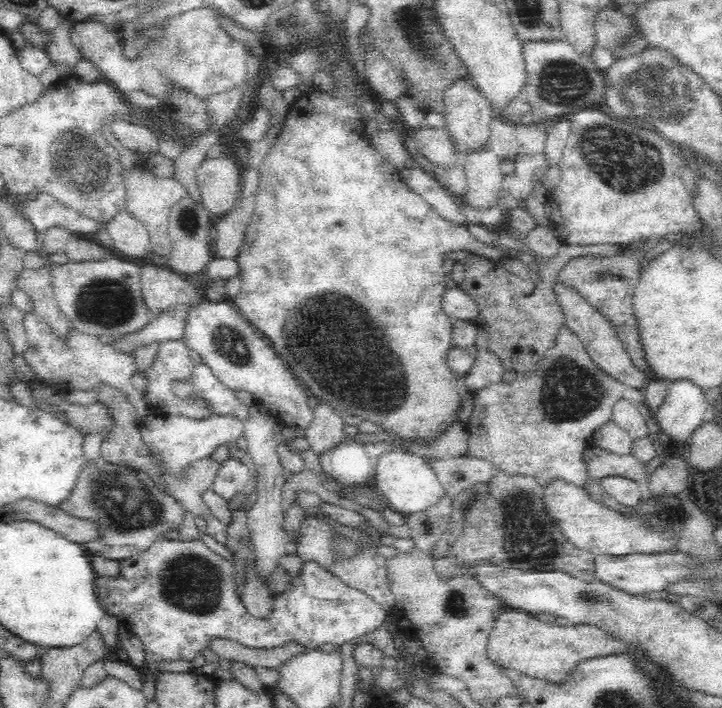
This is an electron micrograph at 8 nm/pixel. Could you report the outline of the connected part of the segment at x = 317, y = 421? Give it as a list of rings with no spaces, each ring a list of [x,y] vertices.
[[[320,402],[318,408],[314,410],[314,420],[312,420],[310,428],[304,430],[304,436],[310,442],[312,454],[316,458],[322,458],[332,448],[342,444],[346,440],[346,434],[344,434],[346,424],[348,424],[348,420],[340,412],[328,408],[326,404]]]

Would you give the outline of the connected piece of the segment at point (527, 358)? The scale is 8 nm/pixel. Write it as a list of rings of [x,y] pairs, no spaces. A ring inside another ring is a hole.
[[[606,244],[606,246],[562,246],[558,258],[550,260],[548,266],[536,270],[536,272],[530,274],[528,278],[520,278],[518,274],[510,274],[510,272],[506,272],[504,268],[496,266],[492,260],[484,258],[484,256],[480,256],[480,254],[468,252],[466,258],[462,260],[462,266],[464,266],[464,280],[462,280],[462,284],[460,284],[458,288],[460,288],[464,294],[468,294],[468,296],[478,304],[478,308],[482,310],[480,320],[476,322],[478,332],[482,334],[482,336],[478,338],[478,342],[476,342],[476,344],[478,344],[476,350],[480,350],[480,348],[492,348],[494,352],[498,352],[498,358],[500,358],[500,362],[502,362],[502,366],[504,366],[506,370],[516,368],[518,374],[528,374],[528,372],[532,372],[534,366],[536,366],[536,364],[540,362],[540,358],[544,356],[544,352],[548,352],[548,348],[554,344],[556,332],[558,332],[562,326],[566,326],[566,320],[564,320],[564,316],[562,316],[562,312],[560,312],[560,308],[558,308],[558,304],[556,304],[556,298],[554,298],[554,294],[552,294],[552,280],[560,276],[562,268],[566,266],[566,262],[568,262],[570,258],[584,256],[584,254],[618,256],[618,254],[622,254],[622,246],[608,246],[608,244]]]

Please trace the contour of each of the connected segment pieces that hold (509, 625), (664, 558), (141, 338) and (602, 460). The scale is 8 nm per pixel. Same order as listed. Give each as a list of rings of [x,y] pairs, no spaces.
[[[502,610],[496,620],[494,628],[488,638],[488,656],[496,664],[520,670],[522,674],[528,674],[532,678],[544,678],[544,680],[560,680],[566,672],[570,672],[580,660],[594,660],[604,656],[622,654],[624,646],[608,640],[602,632],[596,628],[586,626],[550,626],[542,622],[540,618],[520,612],[520,610]]]
[[[662,554],[662,556],[624,556],[624,558],[616,558],[616,556],[594,556],[592,558],[592,570],[594,570],[594,578],[598,582],[604,582],[612,588],[624,590],[632,596],[644,596],[650,592],[662,592],[662,588],[666,584],[672,582],[680,582],[682,576],[688,574],[688,558],[680,556],[680,554]]]
[[[206,274],[198,276],[192,286],[196,288],[196,298],[194,300],[190,300],[188,304],[174,304],[174,306],[162,310],[158,316],[154,316],[152,322],[144,330],[136,332],[136,334],[130,334],[130,336],[124,336],[124,338],[116,338],[114,344],[112,344],[114,354],[130,354],[136,348],[148,346],[152,342],[160,342],[160,344],[182,342],[186,322],[188,322],[186,318],[190,316],[190,312],[196,306],[206,302],[206,288],[210,286]]]
[[[590,446],[590,448],[584,448],[582,462],[586,466],[586,474],[592,484],[602,480],[604,476],[616,476],[616,474],[624,478],[632,478],[642,486],[646,486],[648,482],[644,462],[634,460],[630,454],[614,454],[614,452],[606,452],[602,448]]]

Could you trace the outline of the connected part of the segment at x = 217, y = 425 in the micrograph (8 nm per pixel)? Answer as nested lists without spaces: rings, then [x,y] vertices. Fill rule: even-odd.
[[[148,414],[142,424],[142,436],[144,436],[146,446],[154,448],[166,460],[168,466],[172,466],[174,470],[180,470],[182,466],[190,462],[210,458],[212,452],[222,444],[224,446],[236,444],[236,440],[244,436],[244,426],[232,416],[212,416],[204,422],[196,422],[196,420],[188,420],[180,416],[154,418],[152,414]]]

